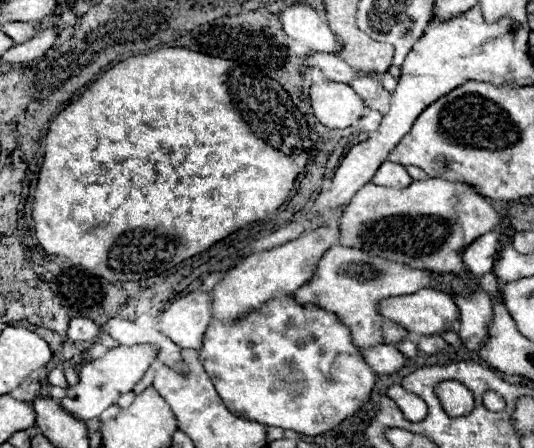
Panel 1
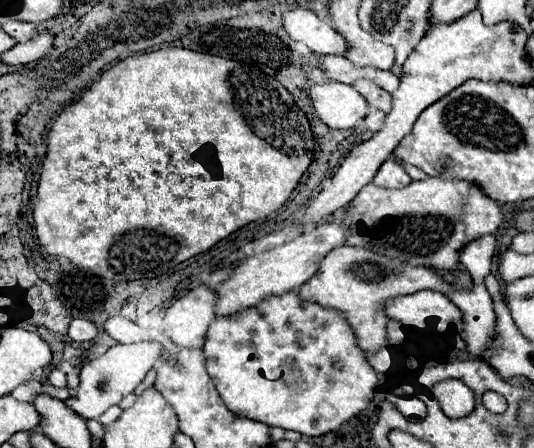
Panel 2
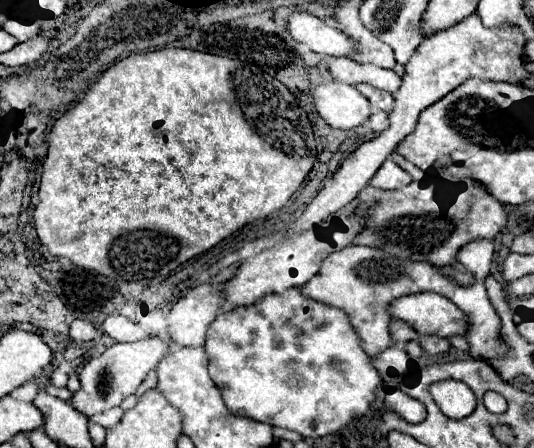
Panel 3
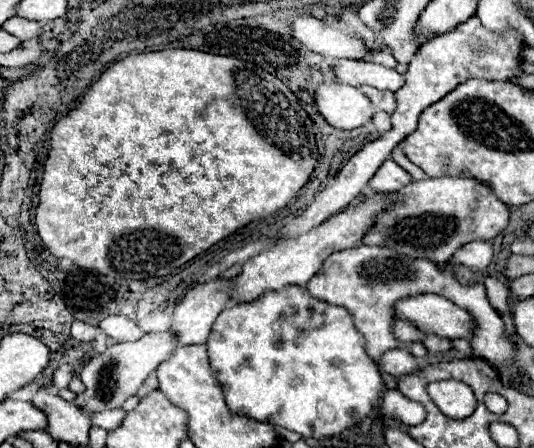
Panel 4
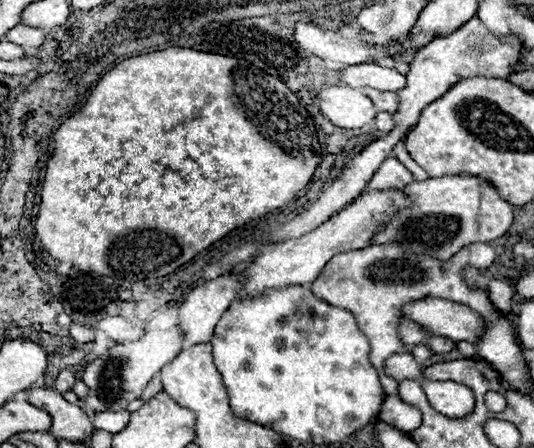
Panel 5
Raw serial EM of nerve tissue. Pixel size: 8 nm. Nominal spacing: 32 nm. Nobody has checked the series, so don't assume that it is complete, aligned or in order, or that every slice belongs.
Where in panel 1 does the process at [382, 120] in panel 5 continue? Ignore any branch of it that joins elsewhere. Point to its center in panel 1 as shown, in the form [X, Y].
[372, 121]

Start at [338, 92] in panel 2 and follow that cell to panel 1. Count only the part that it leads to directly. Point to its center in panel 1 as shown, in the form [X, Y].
[336, 105]

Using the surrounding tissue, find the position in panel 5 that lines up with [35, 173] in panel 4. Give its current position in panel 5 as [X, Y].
[37, 172]

